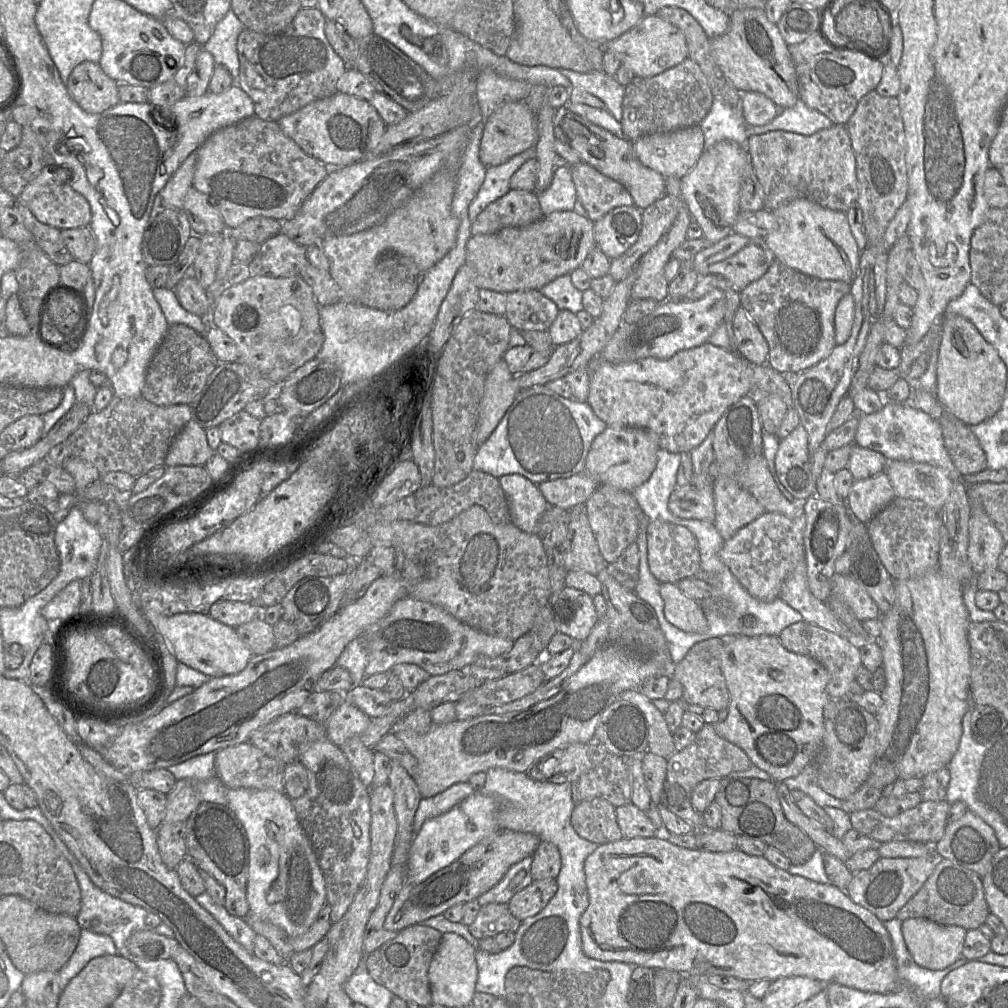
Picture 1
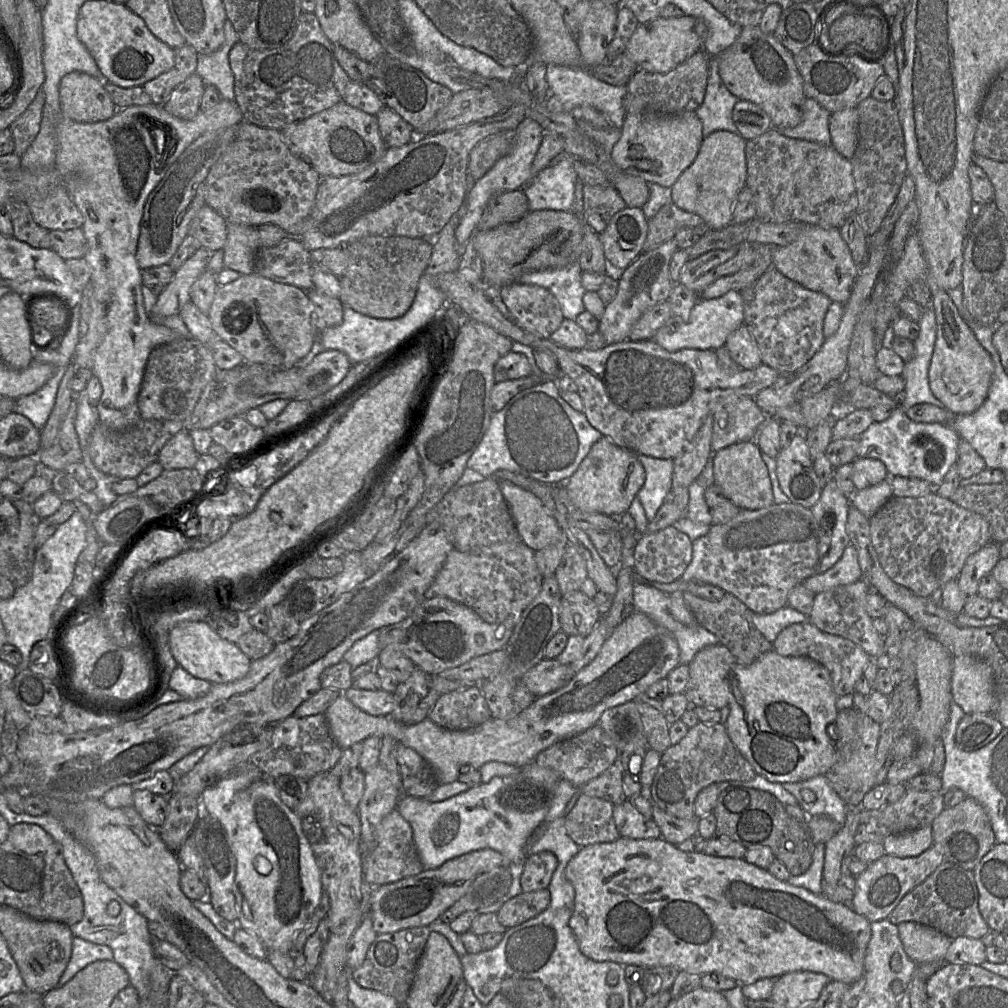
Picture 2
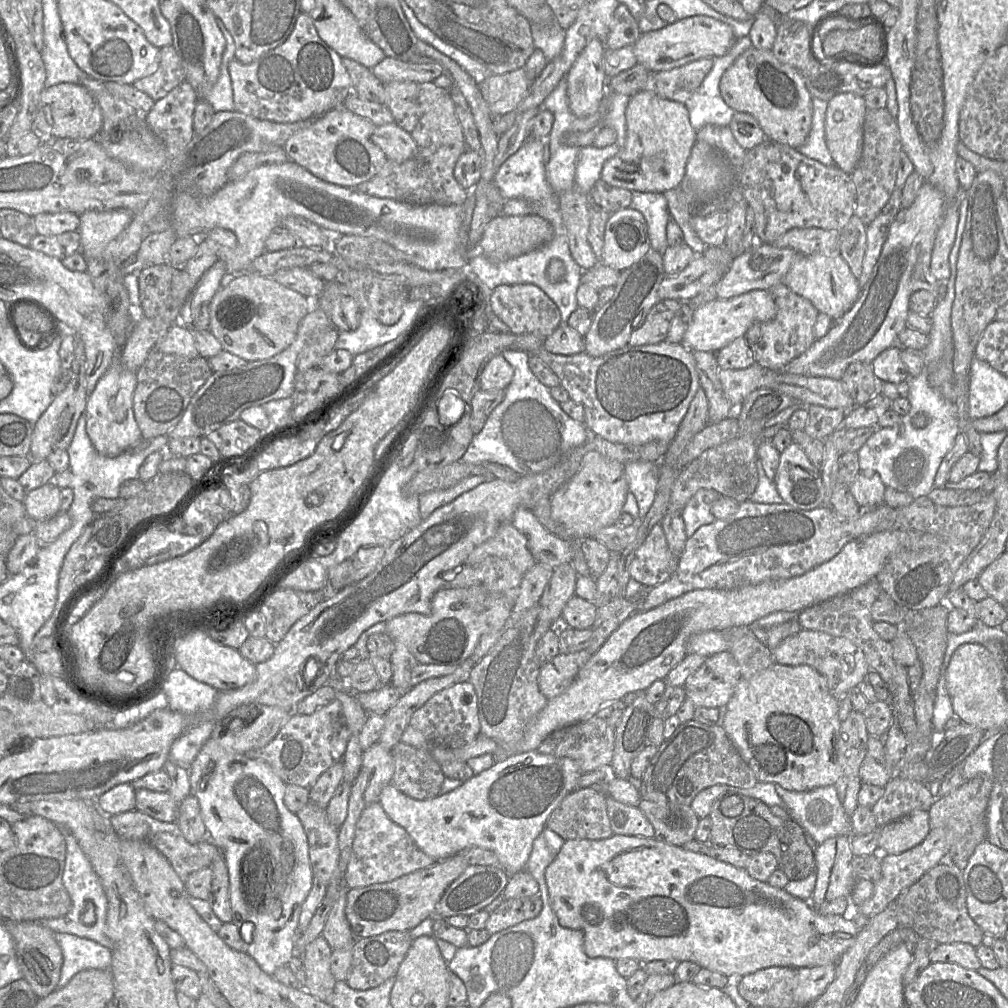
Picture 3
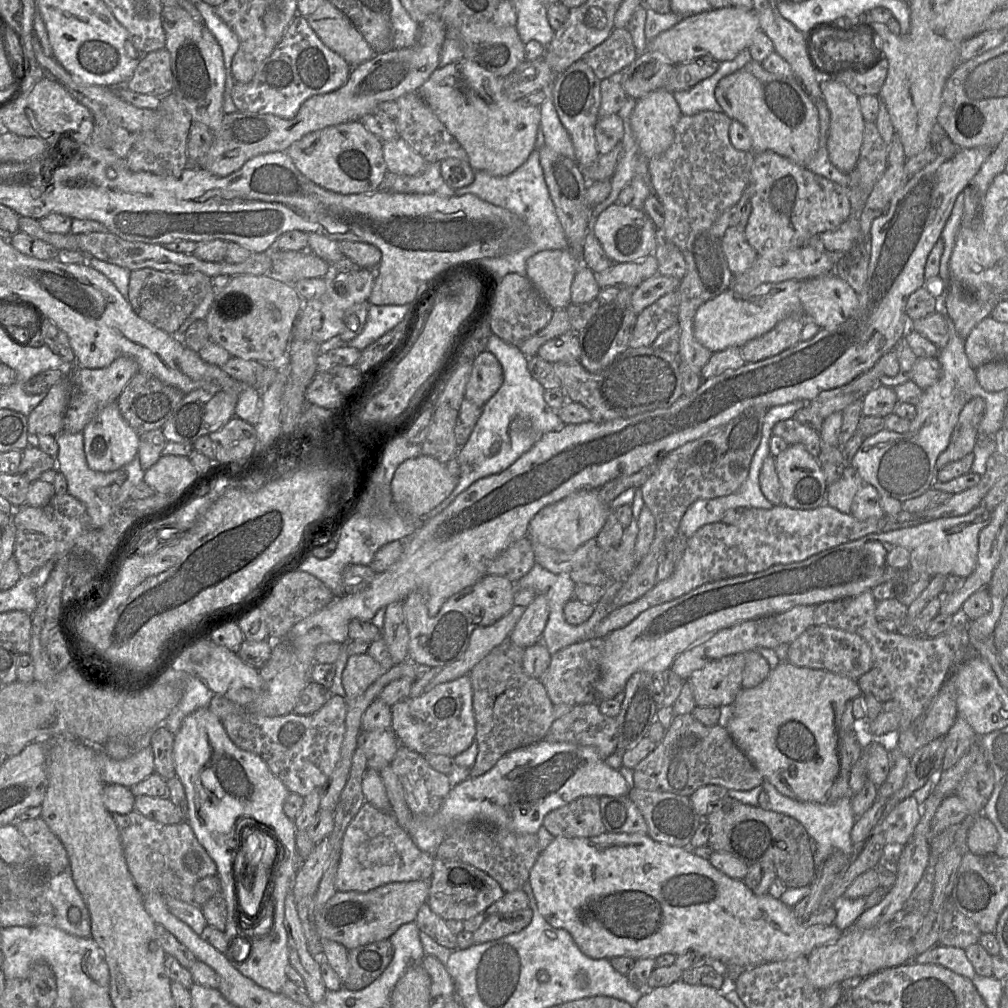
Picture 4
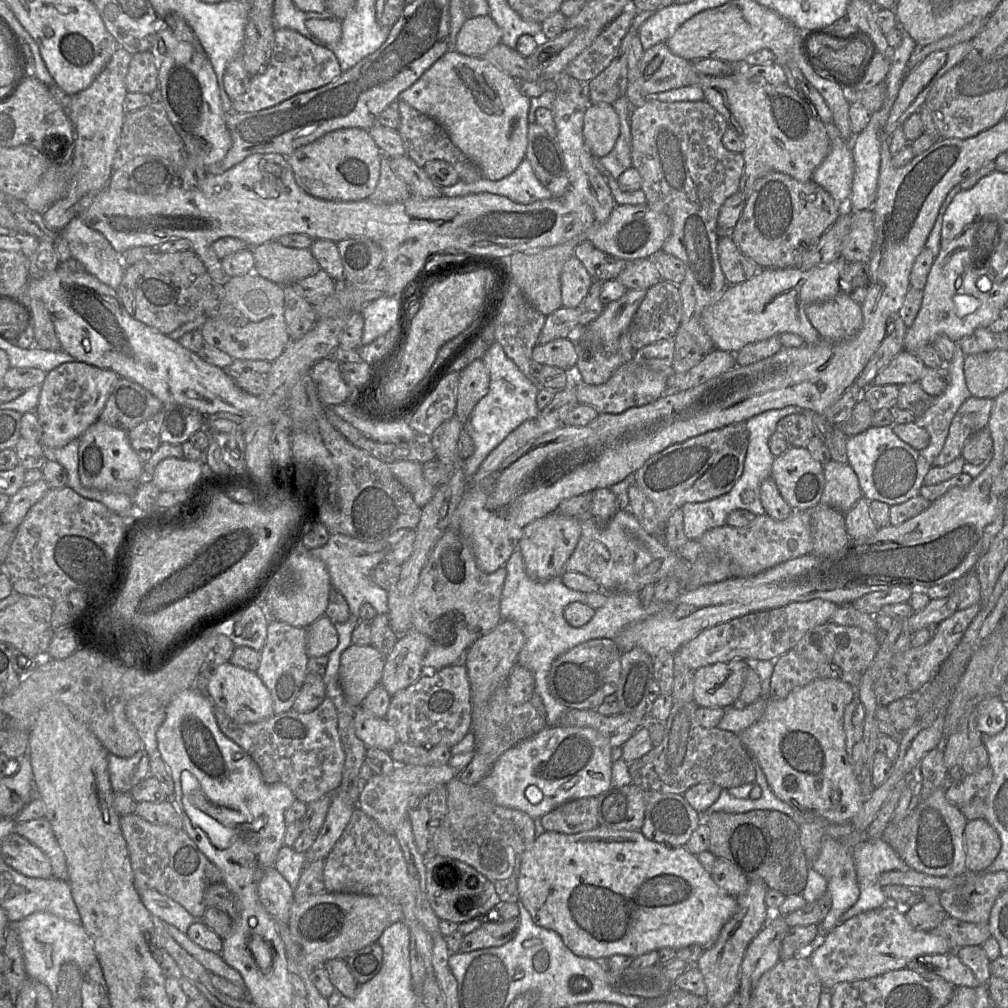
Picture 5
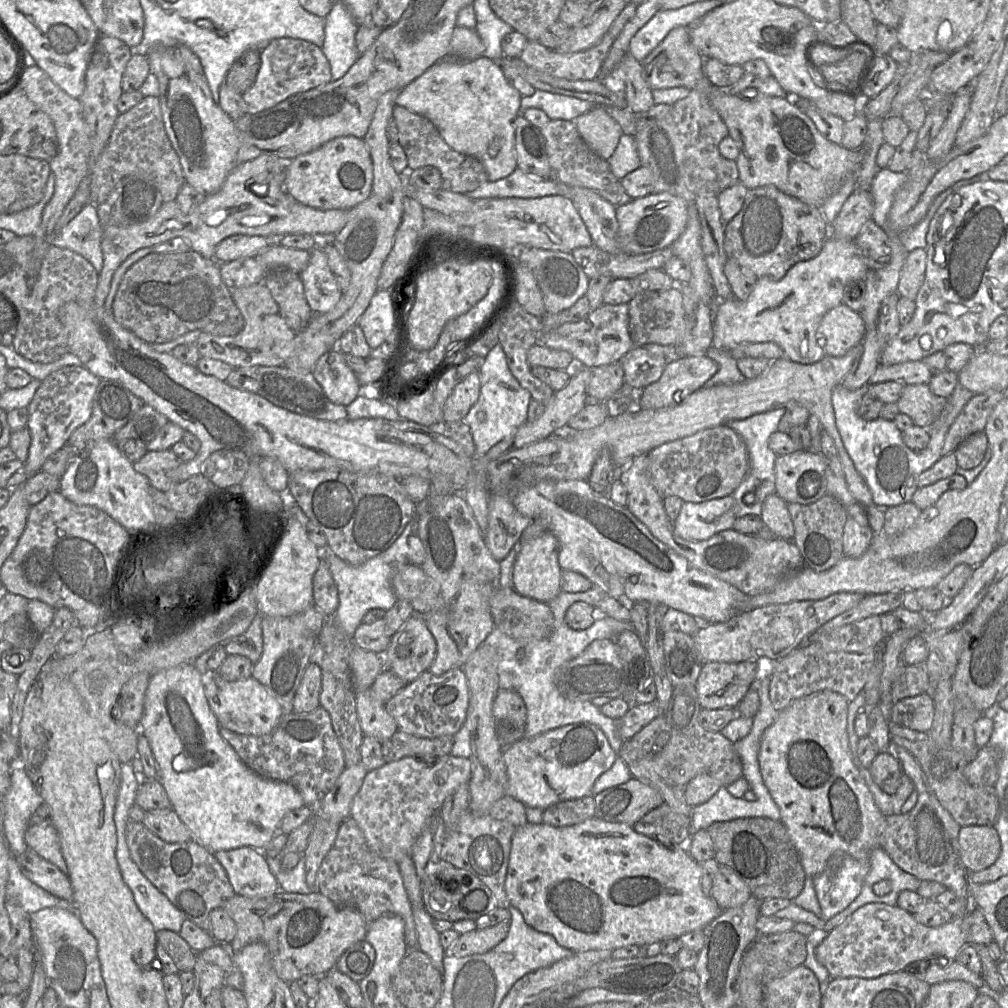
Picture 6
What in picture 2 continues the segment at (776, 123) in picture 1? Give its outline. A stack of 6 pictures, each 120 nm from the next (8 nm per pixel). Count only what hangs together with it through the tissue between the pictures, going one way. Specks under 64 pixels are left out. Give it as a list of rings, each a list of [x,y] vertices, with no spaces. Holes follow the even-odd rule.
[[[806,97],[802,120],[797,126],[792,128],[777,128],[772,126],[772,128],[776,129],[779,133],[787,137],[808,140],[824,145],[831,145],[831,136],[829,133],[830,115],[831,113],[821,106],[815,99]]]

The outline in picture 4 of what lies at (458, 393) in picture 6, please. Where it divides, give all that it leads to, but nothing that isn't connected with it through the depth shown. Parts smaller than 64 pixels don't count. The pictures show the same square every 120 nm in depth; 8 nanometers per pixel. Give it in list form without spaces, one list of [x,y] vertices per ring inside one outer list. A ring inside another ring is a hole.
[[[488,350],[479,354],[472,362],[472,371],[466,385],[465,399],[484,404],[503,384],[503,367],[498,358]]]

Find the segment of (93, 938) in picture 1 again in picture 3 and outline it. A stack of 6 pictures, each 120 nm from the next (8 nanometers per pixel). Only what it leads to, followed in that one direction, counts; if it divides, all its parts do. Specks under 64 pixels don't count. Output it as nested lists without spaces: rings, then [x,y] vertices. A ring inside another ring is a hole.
[[[55,933],[63,954],[63,964],[56,989],[66,986],[79,972],[86,969],[110,970],[111,950],[97,942],[72,934]]]

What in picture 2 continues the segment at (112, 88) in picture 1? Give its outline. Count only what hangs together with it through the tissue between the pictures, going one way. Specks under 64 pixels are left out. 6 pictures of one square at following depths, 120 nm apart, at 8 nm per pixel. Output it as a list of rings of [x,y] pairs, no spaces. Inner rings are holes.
[[[81,71],[61,79],[59,101],[65,117],[82,123],[107,120],[117,110],[103,81]]]

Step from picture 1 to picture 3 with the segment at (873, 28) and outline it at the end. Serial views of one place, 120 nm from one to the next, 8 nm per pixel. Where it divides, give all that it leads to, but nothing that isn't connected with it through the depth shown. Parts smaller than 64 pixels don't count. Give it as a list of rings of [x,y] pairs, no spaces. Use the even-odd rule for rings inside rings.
[[[862,18],[861,25],[852,30],[833,30],[822,43],[823,53],[827,56],[847,55],[851,61],[869,63],[886,49],[885,26],[881,19]]]

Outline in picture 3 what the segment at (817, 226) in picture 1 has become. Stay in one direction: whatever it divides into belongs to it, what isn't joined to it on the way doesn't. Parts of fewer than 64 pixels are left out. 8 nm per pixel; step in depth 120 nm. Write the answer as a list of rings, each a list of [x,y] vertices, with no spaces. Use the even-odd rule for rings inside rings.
[[[839,252],[799,254],[785,274],[783,282],[794,293],[809,300],[819,313],[828,315],[834,321],[852,307],[860,294],[858,279]]]

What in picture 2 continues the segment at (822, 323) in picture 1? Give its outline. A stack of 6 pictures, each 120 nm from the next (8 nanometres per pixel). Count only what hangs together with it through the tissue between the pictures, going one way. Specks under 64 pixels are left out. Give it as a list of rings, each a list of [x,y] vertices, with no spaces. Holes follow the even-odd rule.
[[[775,266],[740,293],[744,324],[756,340],[762,364],[780,373],[793,372],[803,367],[823,345],[824,319],[832,303],[826,295],[787,278]]]

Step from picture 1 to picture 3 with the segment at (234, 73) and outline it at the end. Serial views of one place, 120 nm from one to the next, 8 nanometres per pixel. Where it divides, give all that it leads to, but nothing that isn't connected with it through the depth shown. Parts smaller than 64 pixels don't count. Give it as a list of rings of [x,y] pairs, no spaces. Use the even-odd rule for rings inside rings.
[[[216,17],[216,23],[224,36],[226,44],[222,55],[218,79],[207,91],[204,99],[213,107],[215,112],[235,111],[229,62],[235,56],[236,46],[222,20]]]

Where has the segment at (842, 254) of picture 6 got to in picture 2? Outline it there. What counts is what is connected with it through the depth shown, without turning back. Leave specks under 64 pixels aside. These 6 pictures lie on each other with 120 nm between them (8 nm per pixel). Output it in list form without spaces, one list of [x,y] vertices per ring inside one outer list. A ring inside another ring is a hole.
[[[731,290],[715,299],[699,299],[687,320],[671,316],[651,340],[669,352],[681,349],[716,350],[724,346],[728,336],[742,324],[744,324],[742,296],[739,291]]]

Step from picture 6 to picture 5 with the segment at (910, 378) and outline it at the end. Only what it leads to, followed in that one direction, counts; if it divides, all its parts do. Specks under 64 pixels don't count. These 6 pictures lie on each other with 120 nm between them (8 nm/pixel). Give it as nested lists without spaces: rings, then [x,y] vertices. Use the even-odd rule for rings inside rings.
[[[903,349],[874,379],[875,385],[903,384],[919,382],[925,369],[924,363],[912,352]]]

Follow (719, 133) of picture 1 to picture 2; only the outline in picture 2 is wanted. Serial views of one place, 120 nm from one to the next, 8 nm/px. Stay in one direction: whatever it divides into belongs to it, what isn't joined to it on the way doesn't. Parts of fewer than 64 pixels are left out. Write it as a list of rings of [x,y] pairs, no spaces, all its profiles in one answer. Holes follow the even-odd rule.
[[[718,56],[709,58],[707,87],[702,104],[695,110],[702,123],[703,138],[714,131],[725,130],[739,134],[732,119],[738,98],[724,85],[718,72]]]

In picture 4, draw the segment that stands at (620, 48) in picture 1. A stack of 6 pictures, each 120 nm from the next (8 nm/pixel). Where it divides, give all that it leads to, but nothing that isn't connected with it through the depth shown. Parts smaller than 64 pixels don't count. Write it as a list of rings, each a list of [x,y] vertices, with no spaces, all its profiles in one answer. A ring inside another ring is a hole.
[[[736,6],[712,9],[683,18],[672,28],[648,41],[646,51],[660,53],[674,65],[698,59],[714,59],[721,63],[733,60],[742,50],[749,48],[758,30],[761,29],[754,10]]]

